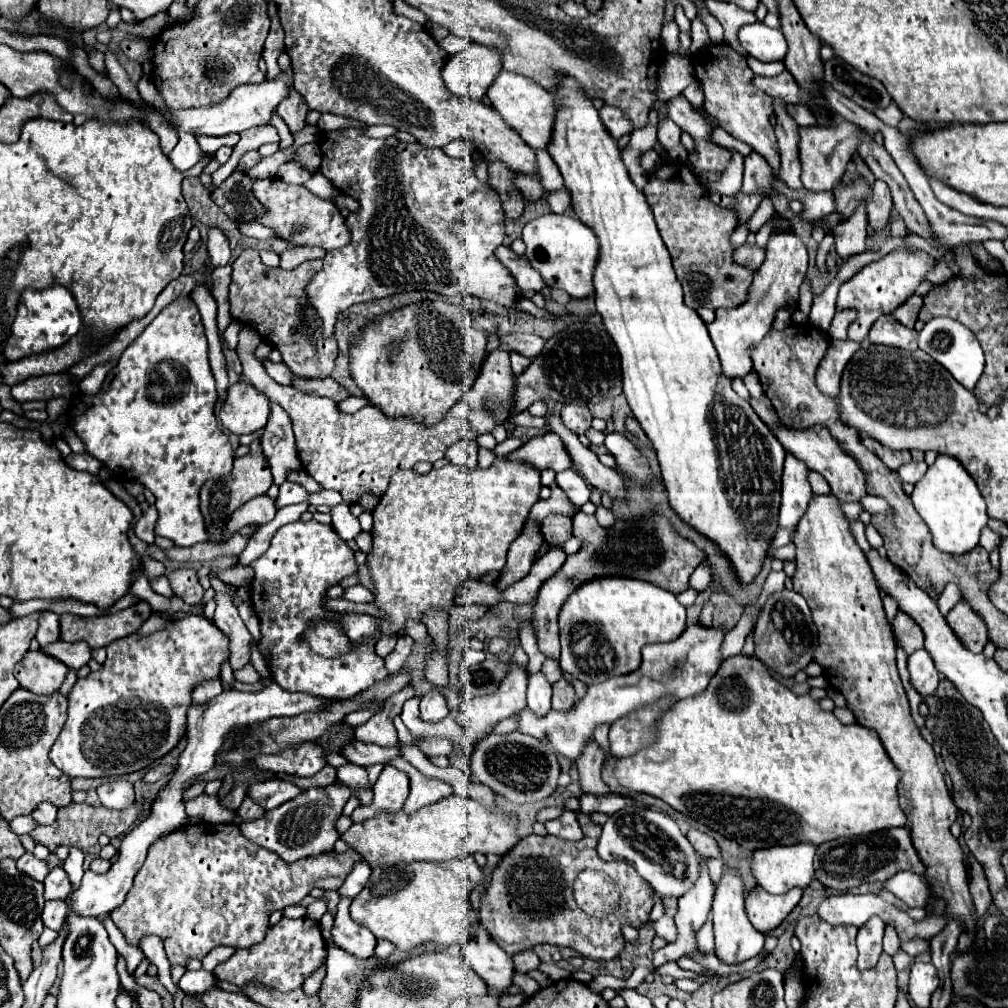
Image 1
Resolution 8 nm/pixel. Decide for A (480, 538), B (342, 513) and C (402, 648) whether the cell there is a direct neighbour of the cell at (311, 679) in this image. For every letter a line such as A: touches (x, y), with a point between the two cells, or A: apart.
A: touches (376, 627)
B: touches (337, 533)
C: touches (385, 667)

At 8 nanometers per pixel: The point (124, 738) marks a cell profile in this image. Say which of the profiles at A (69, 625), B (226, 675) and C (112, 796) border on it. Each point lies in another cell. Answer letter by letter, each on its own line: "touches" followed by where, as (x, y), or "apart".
A: touches (120, 637)
B: touches (221, 667)
C: touches (115, 777)

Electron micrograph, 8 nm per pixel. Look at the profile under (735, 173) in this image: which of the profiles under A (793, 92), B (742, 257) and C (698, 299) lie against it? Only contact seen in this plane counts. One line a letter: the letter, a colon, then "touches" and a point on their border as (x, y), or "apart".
A: apart
B: apart
C: touches (703, 185)

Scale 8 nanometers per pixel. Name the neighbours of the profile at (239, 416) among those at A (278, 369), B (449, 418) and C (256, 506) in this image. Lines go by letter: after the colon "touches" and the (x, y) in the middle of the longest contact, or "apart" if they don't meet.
A: apart
B: touches (256, 389)
C: apart

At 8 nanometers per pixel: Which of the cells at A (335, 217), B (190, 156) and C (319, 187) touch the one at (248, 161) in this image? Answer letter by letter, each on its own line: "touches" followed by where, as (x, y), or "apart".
A: touches (258, 200)
B: apart
C: apart

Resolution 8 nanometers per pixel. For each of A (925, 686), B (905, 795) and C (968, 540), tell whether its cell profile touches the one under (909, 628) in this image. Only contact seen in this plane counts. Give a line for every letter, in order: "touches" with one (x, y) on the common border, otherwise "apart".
A: touches (915, 650)
B: touches (893, 632)
C: apart

